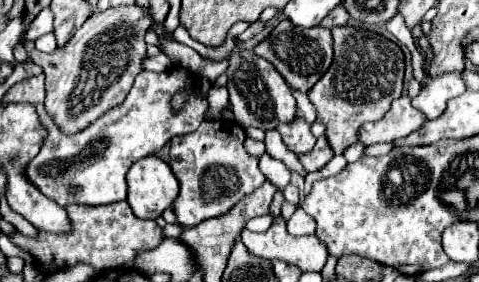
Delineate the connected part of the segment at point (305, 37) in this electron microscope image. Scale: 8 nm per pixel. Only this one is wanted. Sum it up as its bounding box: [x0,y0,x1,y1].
[255,19,333,93]

